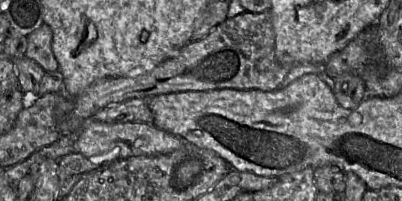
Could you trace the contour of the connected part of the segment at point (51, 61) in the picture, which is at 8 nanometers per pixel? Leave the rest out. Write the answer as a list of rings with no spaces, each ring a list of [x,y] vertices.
[[[43,23],[27,37],[26,57],[37,62],[45,72],[59,70],[58,61],[52,50],[53,32],[51,27]]]

